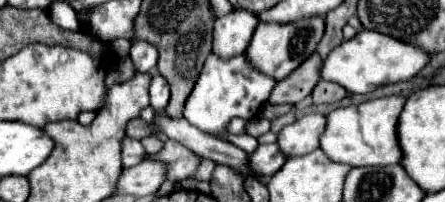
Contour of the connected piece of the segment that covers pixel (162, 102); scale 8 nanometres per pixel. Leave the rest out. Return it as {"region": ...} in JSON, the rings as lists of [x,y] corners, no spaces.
{"region":[[[154,72],[152,74],[152,82],[150,82],[150,106],[158,112],[162,112],[166,108],[170,100],[170,88],[168,88],[168,82],[158,74]]]}

